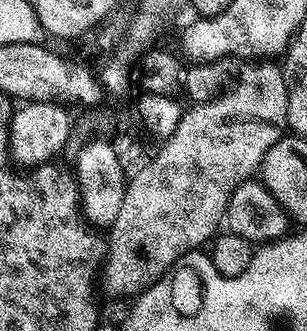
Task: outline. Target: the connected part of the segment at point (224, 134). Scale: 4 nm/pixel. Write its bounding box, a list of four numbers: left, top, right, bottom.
[99,61,289,297]

